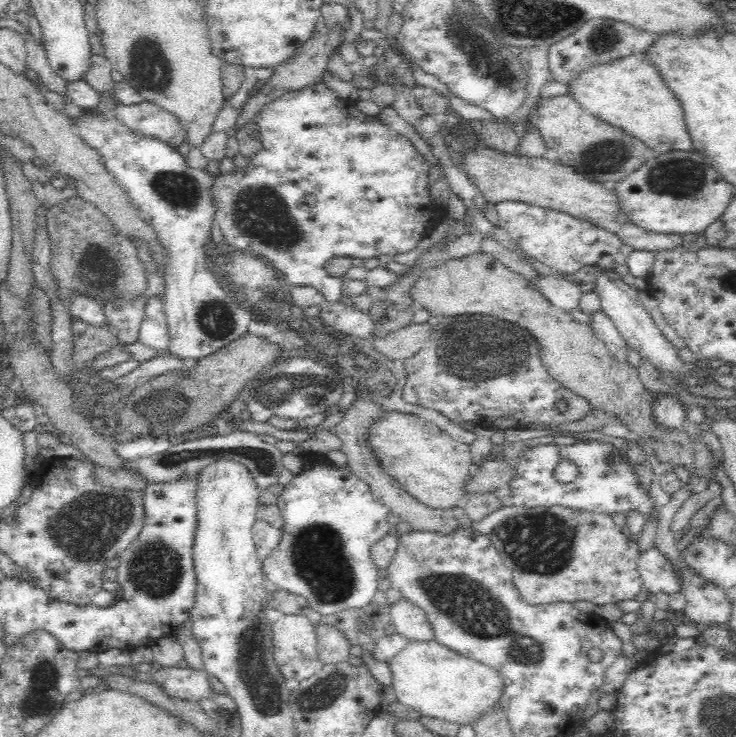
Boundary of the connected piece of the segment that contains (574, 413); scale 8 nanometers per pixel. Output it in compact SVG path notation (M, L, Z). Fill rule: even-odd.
M463 314L442 316L434 330L428 335L424 348L407 361L408 383L403 398L411 404L434 408L458 423L468 423L475 427L504 429L530 429L531 425L560 426L584 419L589 415L590 404L578 398L561 386L542 362L542 347L530 331L514 322L497 319L483 314ZM558 398L570 401L566 414L554 412L554 402Z

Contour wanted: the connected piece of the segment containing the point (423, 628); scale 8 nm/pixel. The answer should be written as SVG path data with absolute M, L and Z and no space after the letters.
M403 596L389 607L389 616L391 617L391 624L396 627L396 634L405 636L408 640L410 639L434 639L433 630L427 621L425 612L412 601L404 598Z

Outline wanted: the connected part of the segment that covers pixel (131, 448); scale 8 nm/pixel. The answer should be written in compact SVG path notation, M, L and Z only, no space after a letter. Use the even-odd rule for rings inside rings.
M140 435L122 444L115 443L115 452L119 458L124 460L136 460L136 458L165 453L172 443L168 435Z

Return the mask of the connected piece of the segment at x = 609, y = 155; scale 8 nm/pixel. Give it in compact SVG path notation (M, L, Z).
M568 94L548 98L540 96L532 121L547 149L553 149L558 154L557 160L574 167L592 182L612 180L610 176L600 174L616 174L618 182L656 155L644 141L582 110Z

